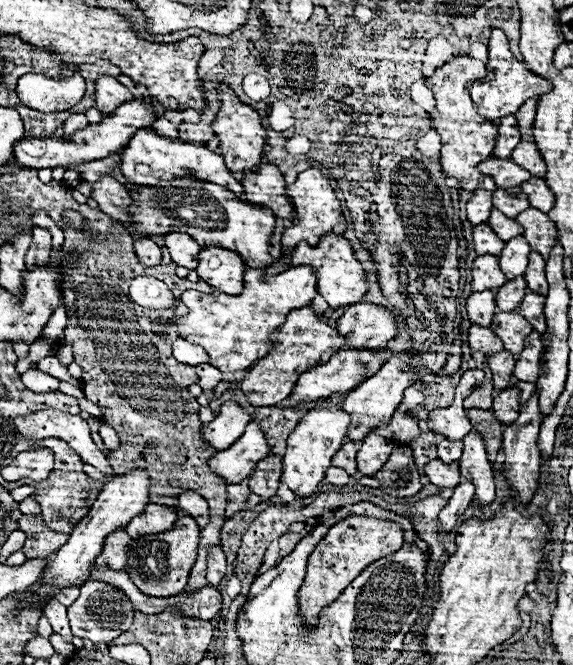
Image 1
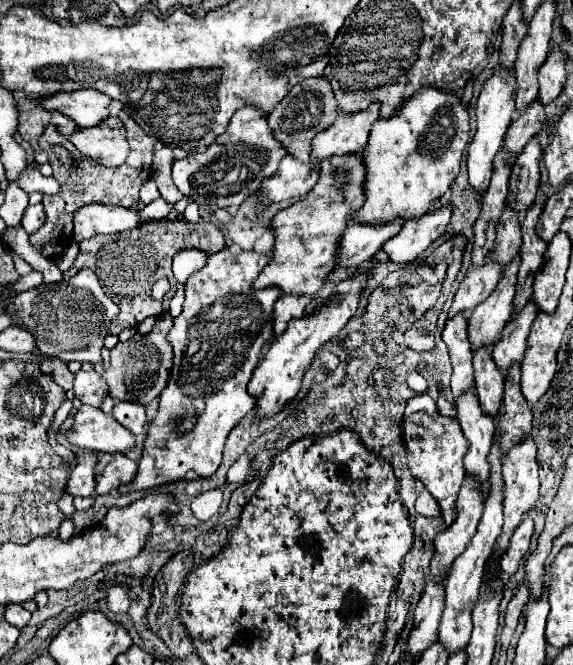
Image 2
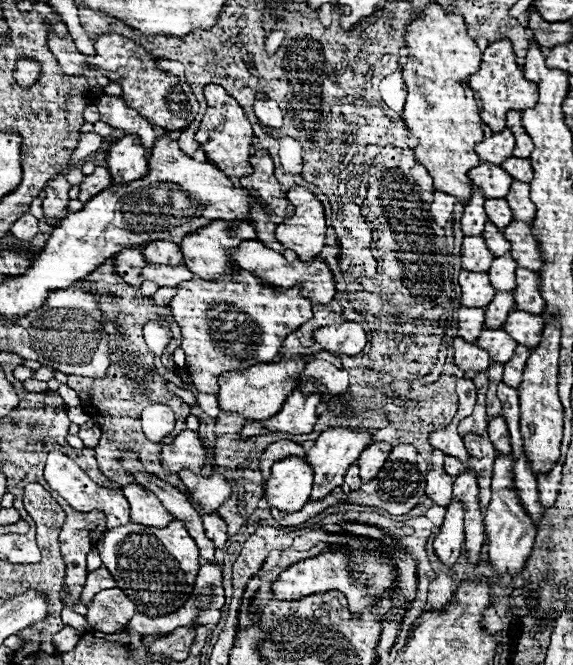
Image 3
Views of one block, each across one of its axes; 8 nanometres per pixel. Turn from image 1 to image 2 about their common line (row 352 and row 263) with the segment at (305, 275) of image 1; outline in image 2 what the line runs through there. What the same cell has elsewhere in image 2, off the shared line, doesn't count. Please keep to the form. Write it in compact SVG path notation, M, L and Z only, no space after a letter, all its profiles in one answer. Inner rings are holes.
M222 248L210 254L208 264L188 278L184 310L168 334L168 342L174 348L172 376L144 440L138 474L130 484L118 488L120 494L184 480L190 470L206 478L222 464L222 448L230 430L252 410L252 396L246 394L246 384L258 364L262 344L272 338L272 308L280 290L250 292L252 282L268 260L270 254ZM186 416L198 416L196 428L186 436L178 436L176 424Z

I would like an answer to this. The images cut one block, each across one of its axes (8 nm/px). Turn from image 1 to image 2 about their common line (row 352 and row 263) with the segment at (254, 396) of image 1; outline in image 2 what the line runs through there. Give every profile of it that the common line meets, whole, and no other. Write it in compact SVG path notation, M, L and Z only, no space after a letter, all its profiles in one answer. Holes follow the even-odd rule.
M344 156L344 160L324 160L320 166L320 178L308 192L306 200L292 204L272 218L272 262L260 272L252 288L278 286L284 294L314 296L326 284L328 274L336 268L336 248L348 224L348 216L352 216L350 212L364 204L362 182L362 158Z

